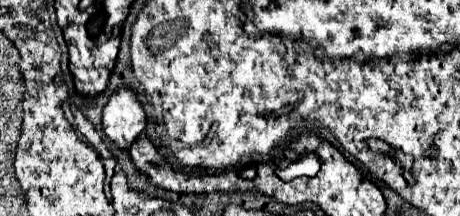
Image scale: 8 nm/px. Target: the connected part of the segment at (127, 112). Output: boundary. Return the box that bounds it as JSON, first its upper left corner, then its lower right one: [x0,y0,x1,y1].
[102,87,146,149]

